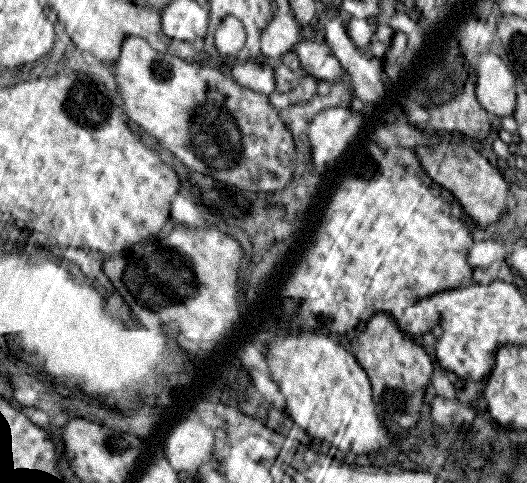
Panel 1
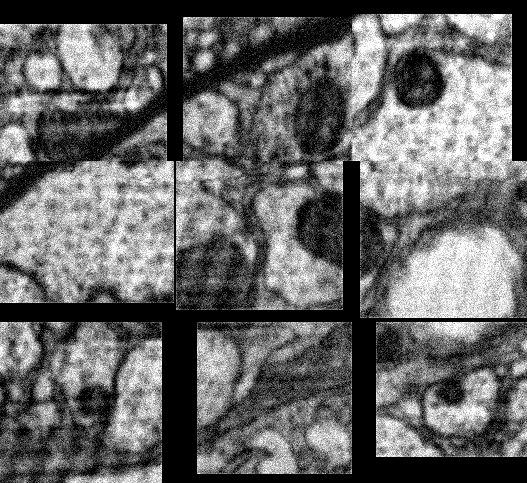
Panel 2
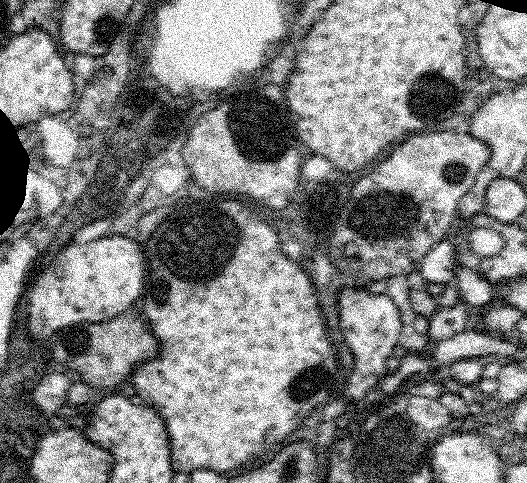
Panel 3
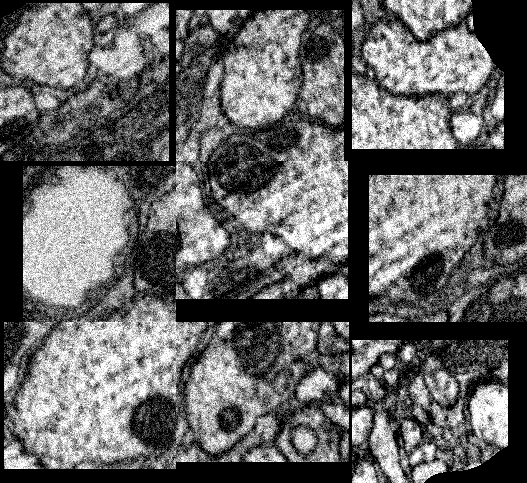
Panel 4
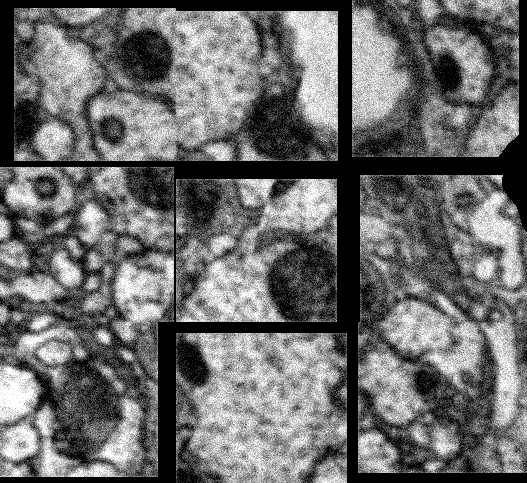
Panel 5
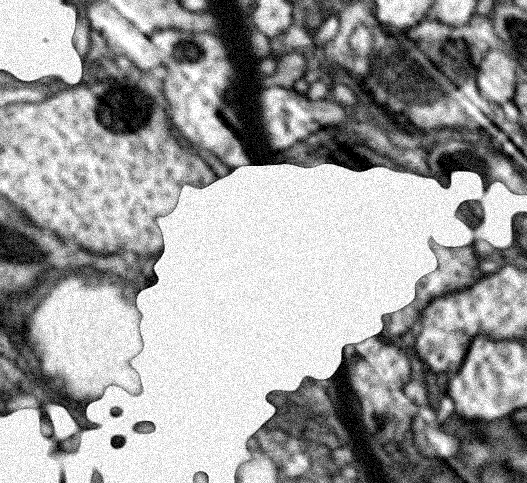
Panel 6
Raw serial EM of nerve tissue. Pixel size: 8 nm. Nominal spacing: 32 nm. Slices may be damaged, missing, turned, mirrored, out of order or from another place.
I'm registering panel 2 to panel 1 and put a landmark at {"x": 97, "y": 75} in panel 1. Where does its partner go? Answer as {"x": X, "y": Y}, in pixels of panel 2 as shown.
{"x": 406, "y": 49}

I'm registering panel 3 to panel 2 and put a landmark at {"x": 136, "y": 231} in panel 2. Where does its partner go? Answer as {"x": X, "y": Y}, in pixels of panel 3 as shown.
{"x": 226, "y": 326}

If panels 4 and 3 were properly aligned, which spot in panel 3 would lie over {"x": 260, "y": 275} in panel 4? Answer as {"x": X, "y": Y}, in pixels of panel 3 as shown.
{"x": 320, "y": 232}

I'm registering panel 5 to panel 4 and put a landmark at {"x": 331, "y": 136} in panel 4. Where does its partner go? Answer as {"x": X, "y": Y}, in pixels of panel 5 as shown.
{"x": 328, "y": 383}

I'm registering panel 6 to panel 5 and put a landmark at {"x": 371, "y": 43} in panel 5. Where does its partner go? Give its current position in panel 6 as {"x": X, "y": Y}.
{"x": 80, "y": 371}

